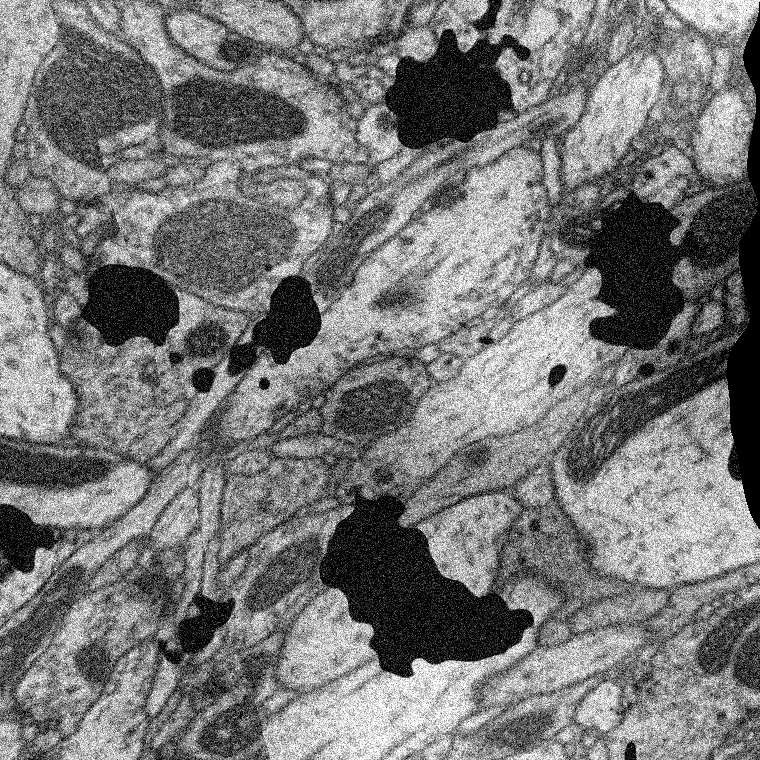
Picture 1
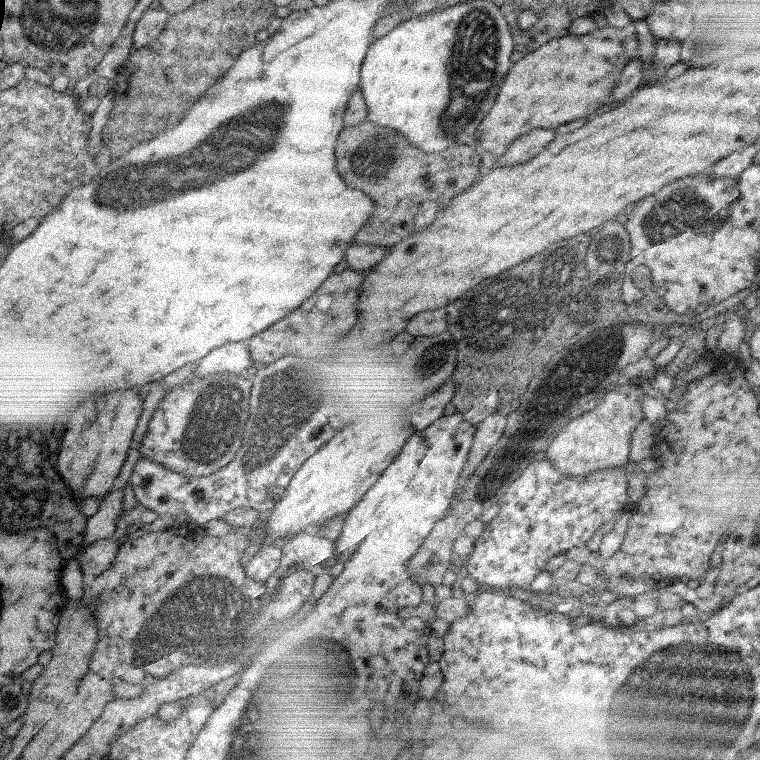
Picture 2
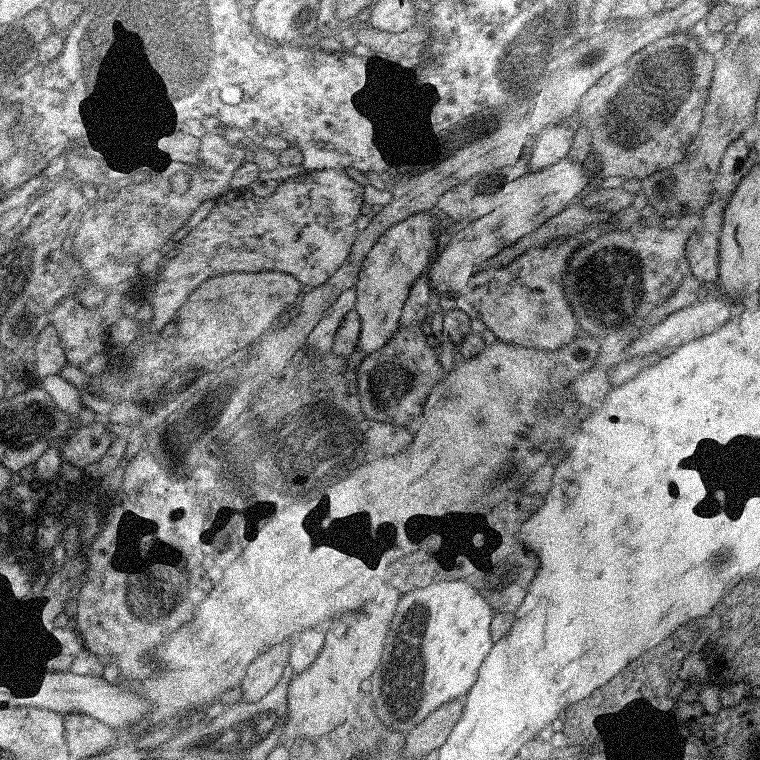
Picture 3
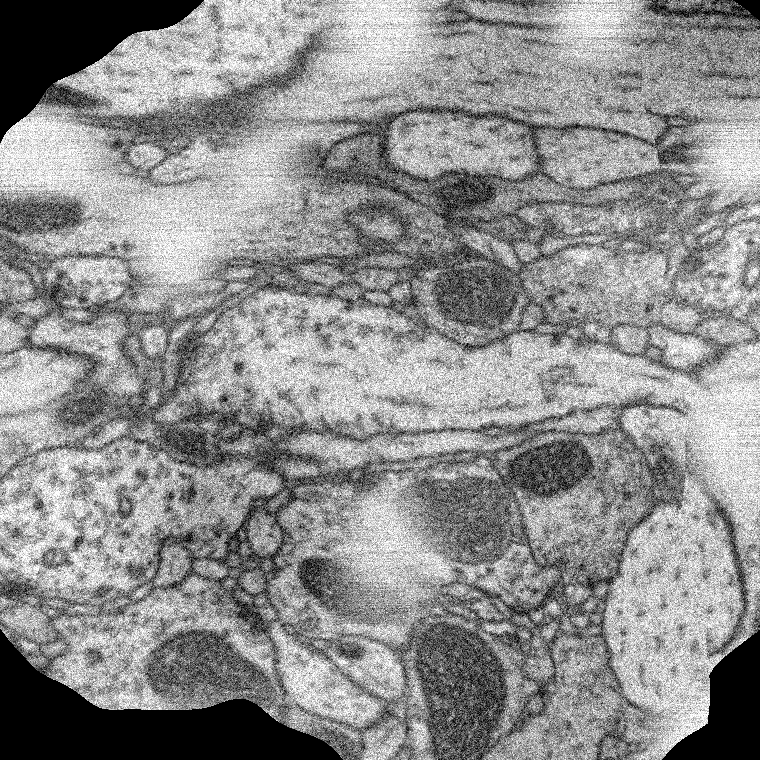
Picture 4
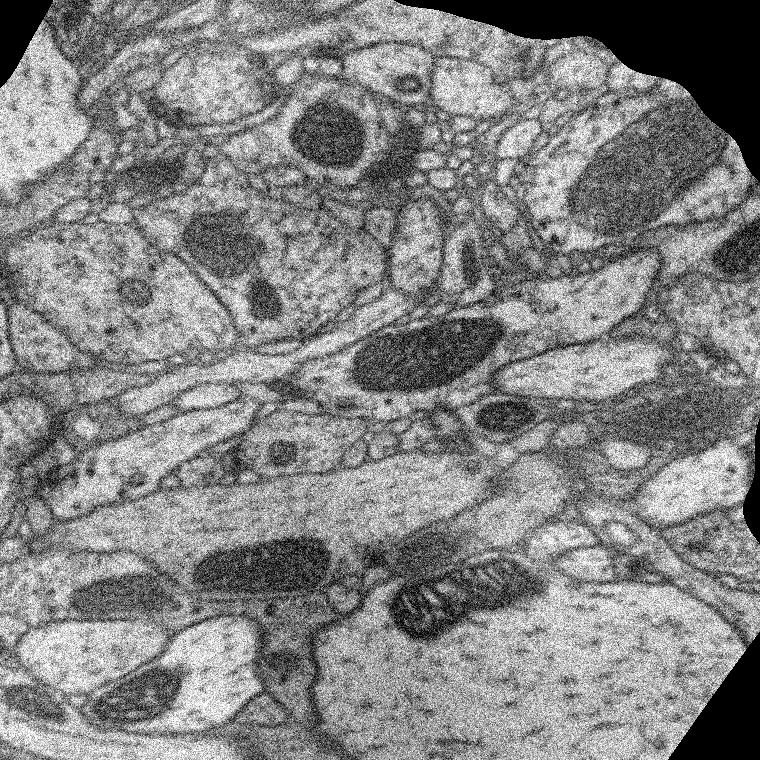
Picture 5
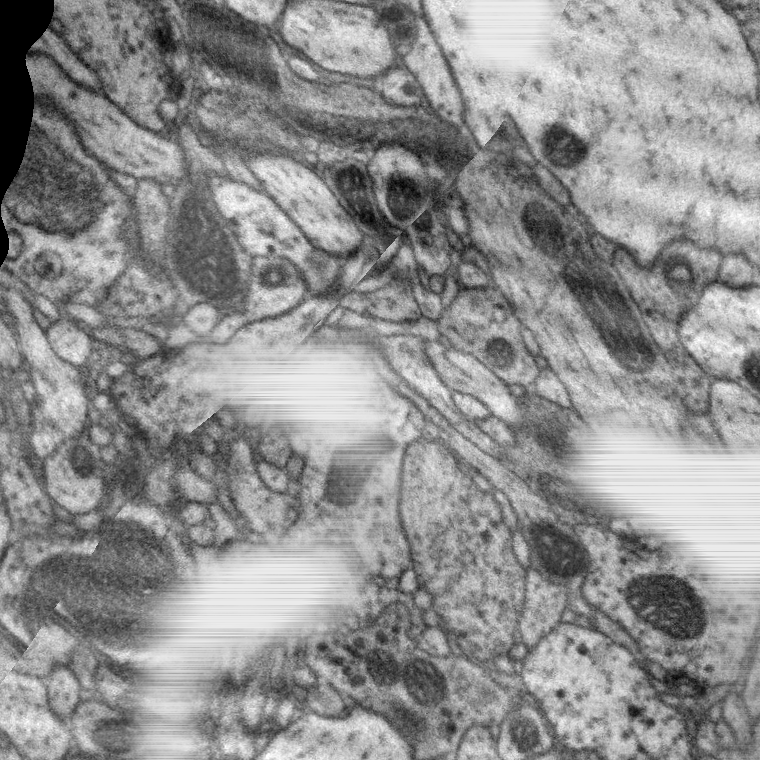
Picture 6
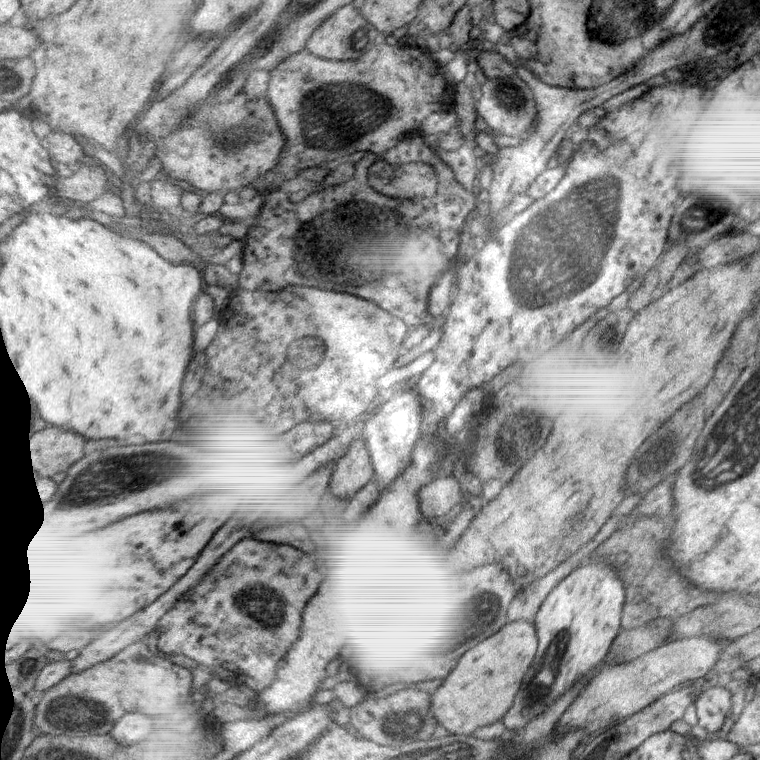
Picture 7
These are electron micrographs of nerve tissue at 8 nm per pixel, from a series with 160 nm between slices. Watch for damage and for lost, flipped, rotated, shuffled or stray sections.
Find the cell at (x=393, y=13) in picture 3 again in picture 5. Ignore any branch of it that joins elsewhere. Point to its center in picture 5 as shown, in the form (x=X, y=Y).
(x=517, y=141)

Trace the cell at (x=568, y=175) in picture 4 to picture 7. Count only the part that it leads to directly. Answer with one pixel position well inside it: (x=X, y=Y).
(x=482, y=688)

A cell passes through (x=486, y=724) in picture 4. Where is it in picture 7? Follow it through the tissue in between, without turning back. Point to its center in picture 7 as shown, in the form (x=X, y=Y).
(x=226, y=145)

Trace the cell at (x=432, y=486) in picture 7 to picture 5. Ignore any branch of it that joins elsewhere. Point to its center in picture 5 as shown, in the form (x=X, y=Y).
(x=202, y=471)

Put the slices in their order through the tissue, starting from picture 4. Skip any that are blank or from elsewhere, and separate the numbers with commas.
4, 1, 7, 5, 6, 3, 2

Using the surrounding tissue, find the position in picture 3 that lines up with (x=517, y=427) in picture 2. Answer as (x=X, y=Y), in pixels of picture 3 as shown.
(x=329, y=297)

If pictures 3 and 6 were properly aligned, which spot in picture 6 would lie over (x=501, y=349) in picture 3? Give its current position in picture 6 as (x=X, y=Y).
(x=496, y=253)

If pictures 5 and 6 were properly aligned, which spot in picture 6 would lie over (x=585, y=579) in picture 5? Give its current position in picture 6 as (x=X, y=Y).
(x=432, y=43)

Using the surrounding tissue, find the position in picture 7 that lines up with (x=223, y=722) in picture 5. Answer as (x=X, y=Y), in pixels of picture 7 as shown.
(x=595, y=679)

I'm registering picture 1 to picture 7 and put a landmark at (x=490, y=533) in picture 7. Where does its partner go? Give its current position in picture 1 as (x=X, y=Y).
(x=332, y=478)

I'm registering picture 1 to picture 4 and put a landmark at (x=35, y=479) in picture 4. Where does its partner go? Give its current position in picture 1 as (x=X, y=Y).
(x=573, y=23)

